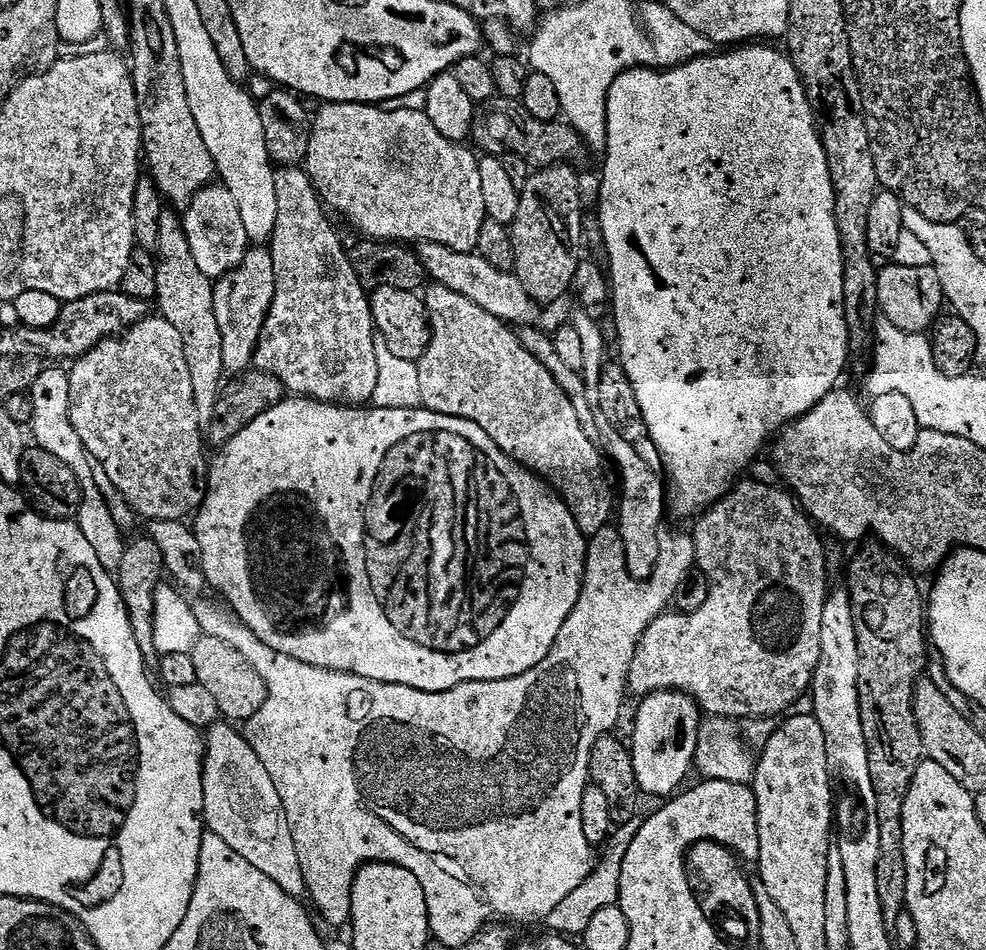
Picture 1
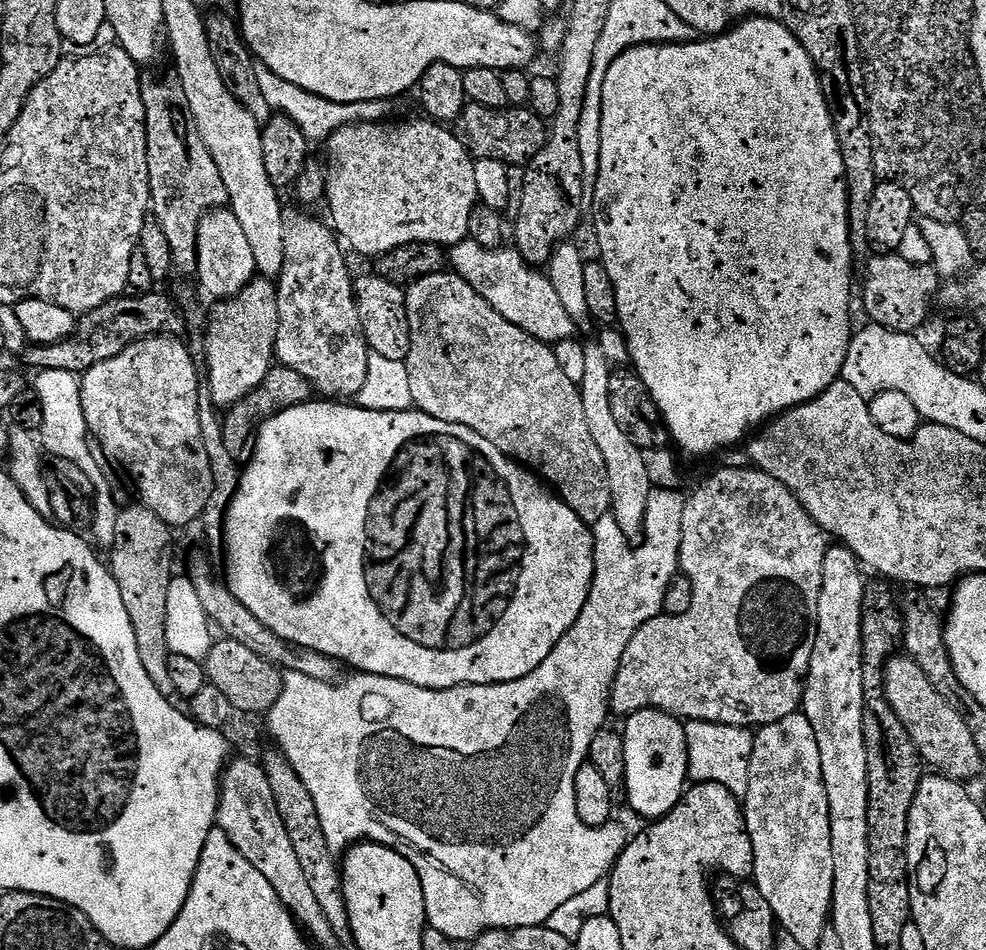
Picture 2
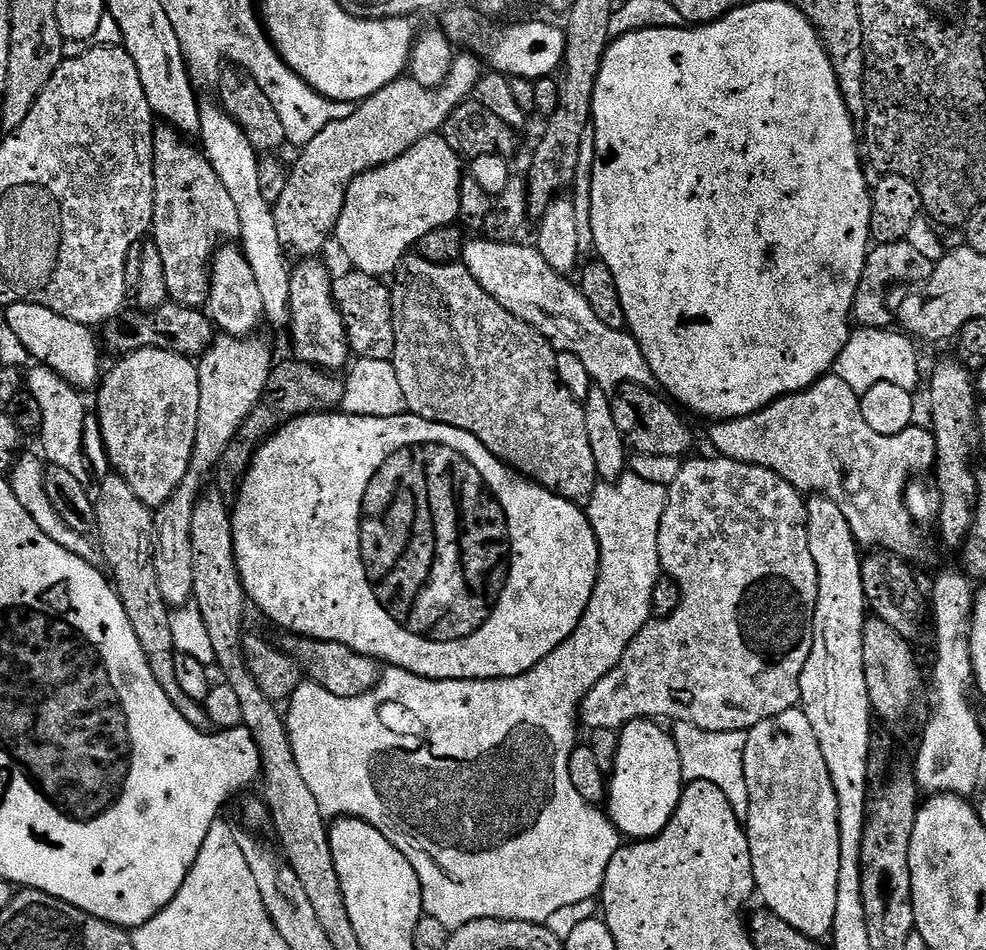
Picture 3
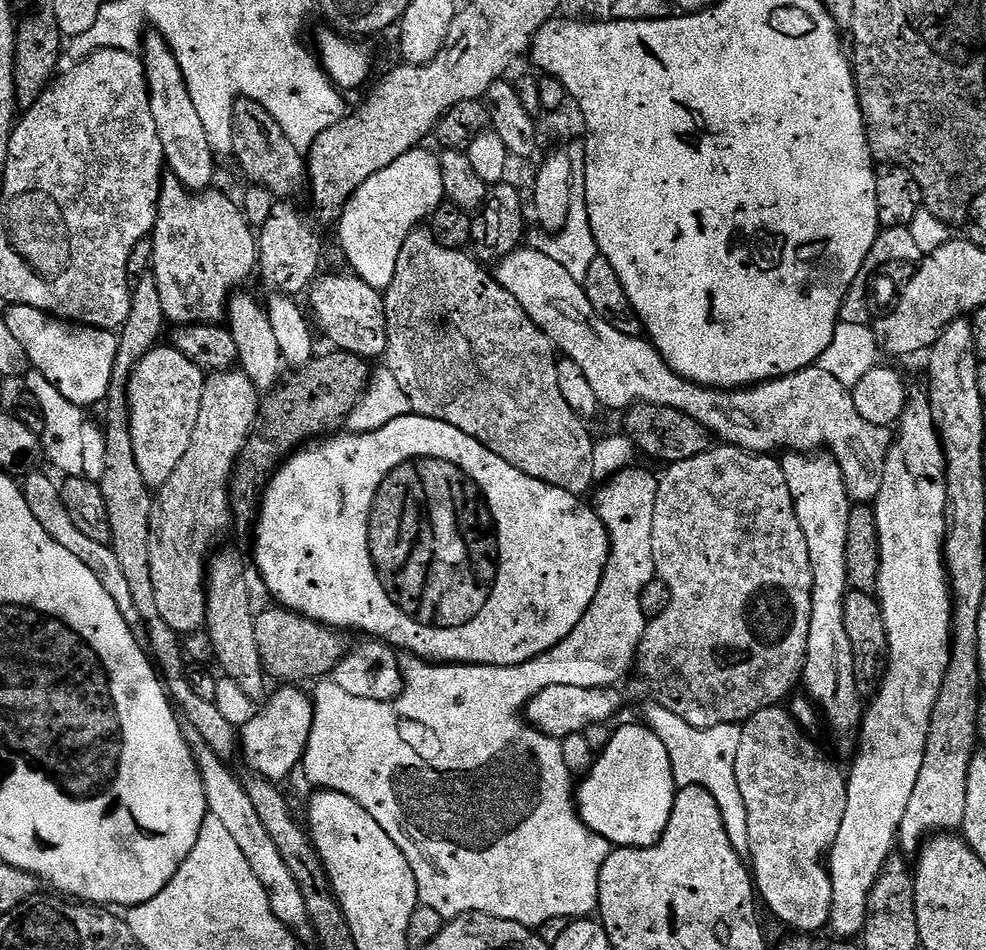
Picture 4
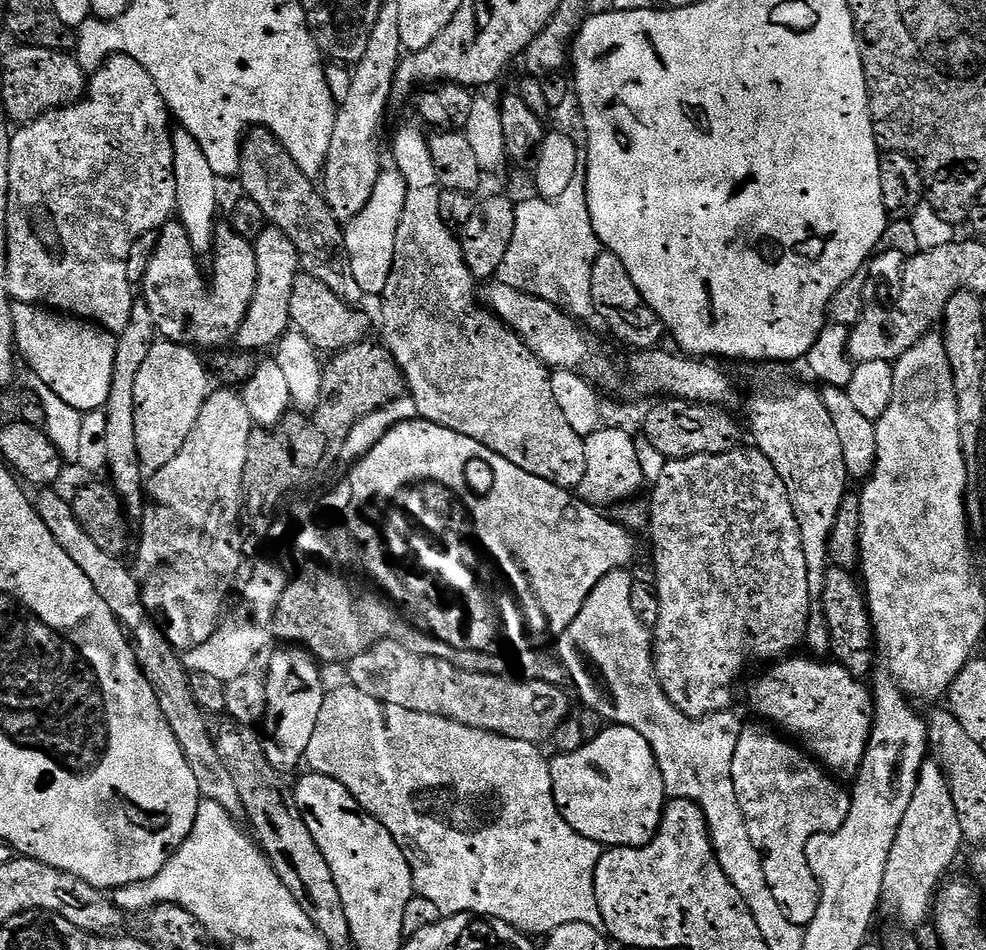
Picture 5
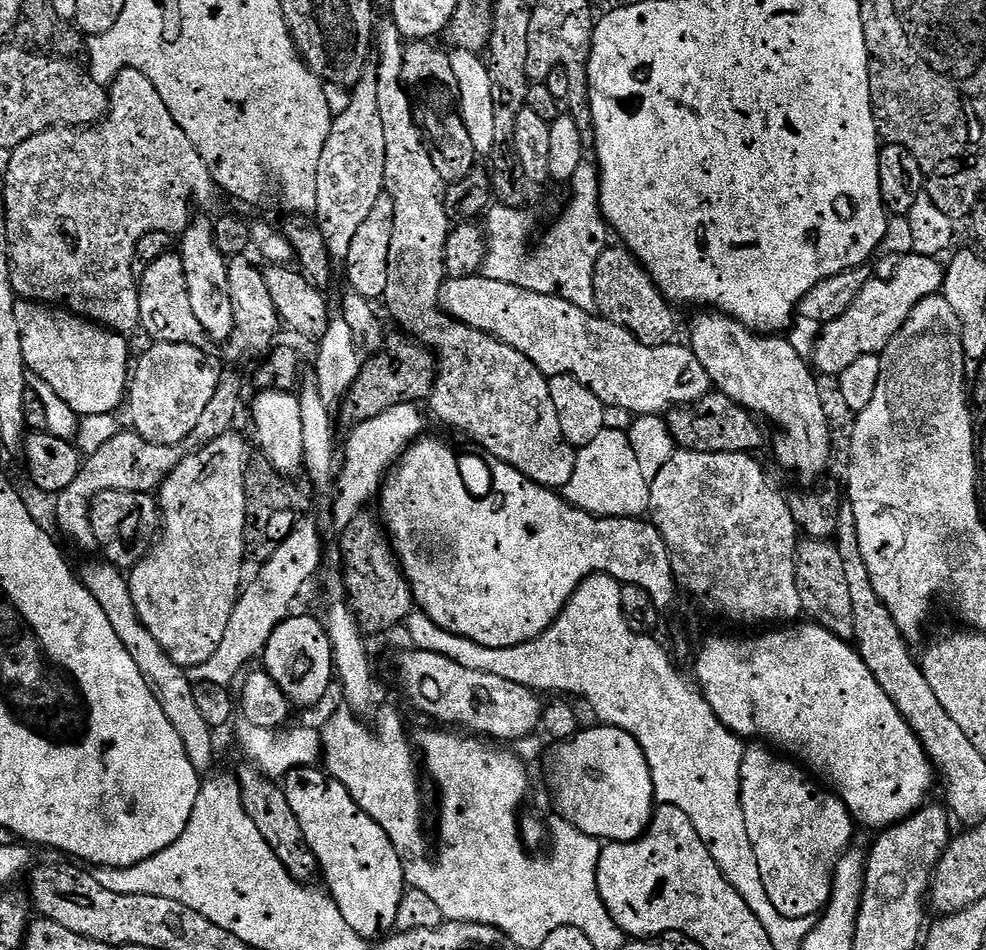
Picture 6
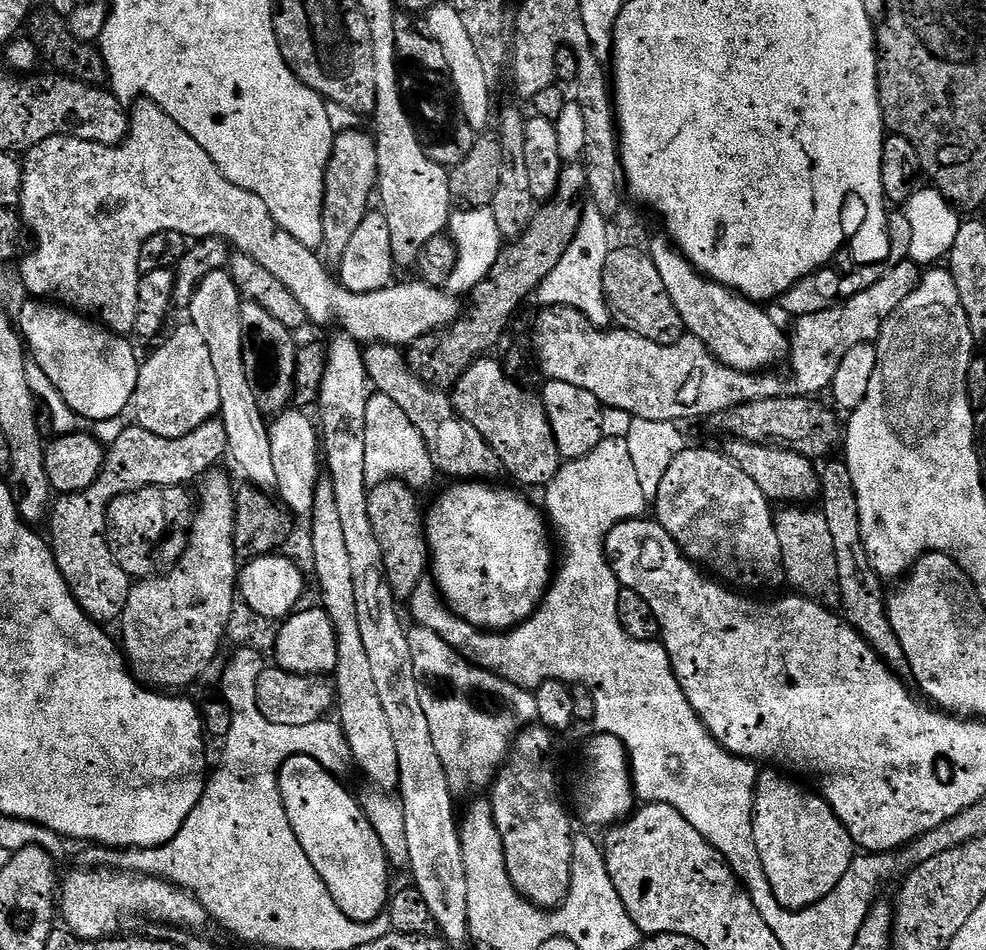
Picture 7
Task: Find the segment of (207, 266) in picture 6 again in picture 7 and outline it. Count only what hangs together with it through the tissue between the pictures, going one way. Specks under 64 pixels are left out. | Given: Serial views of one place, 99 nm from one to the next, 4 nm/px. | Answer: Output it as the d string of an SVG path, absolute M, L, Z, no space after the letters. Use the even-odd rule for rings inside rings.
M225 270L206 274L206 278L202 278L200 285L194 288L194 298L186 310L186 316L196 327L198 334L202 334L202 339L206 341L206 347L210 350L210 359L218 378L218 398L220 399L218 419L226 426L227 459L236 463L237 470L248 479L245 481L251 487L275 489L278 478L274 474L274 458L270 455L269 421L264 411L258 406L258 398L254 398L252 379L246 374L244 339L242 338L242 297L232 273Z

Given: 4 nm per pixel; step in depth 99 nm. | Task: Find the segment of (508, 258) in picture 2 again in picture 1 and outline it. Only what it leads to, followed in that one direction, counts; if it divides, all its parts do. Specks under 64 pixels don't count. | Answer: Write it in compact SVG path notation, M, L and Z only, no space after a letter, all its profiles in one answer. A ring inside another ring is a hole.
M420 244L418 253L422 266L428 271L429 281L446 286L454 294L462 294L462 298L470 298L470 302L482 306L482 310L494 314L494 318L504 321L509 326L517 326L516 324L520 324L519 326L536 326L541 323L541 305L532 300L530 294L526 294L522 282L512 272L503 272L494 266L490 266L490 262L486 262L486 258L482 258L476 252L455 252L447 248L445 244Z

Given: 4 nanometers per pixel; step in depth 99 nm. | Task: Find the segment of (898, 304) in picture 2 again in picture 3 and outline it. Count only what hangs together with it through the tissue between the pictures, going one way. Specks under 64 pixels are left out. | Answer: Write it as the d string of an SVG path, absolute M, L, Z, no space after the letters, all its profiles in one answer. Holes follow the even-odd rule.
M899 240L898 242L890 242L889 244L876 244L869 251L866 258L866 266L862 270L862 278L858 282L858 290L854 298L854 306L852 307L851 319L862 328L888 328L893 323L894 312L888 309L888 288L892 288L895 284L912 284L908 286L919 286L925 280L930 278L934 263L921 255L921 252L914 250L914 247L908 244L907 240Z

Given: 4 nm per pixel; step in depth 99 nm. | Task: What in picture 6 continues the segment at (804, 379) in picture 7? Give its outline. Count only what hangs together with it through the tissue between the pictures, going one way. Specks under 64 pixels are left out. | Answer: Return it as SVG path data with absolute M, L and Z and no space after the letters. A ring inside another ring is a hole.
M904 254L897 260L900 261L897 262L889 280L869 278L866 286L862 286L862 294L854 298L850 310L846 310L842 318L834 318L834 322L821 327L814 353L814 368L821 377L839 378L846 366L858 362L858 358L880 356L894 338L894 334L902 330L914 306L937 295L943 289L944 268L937 257Z

